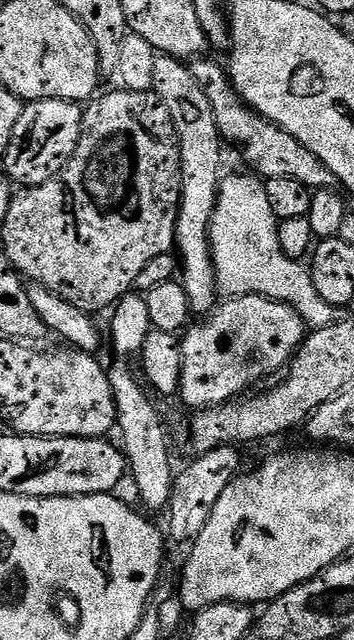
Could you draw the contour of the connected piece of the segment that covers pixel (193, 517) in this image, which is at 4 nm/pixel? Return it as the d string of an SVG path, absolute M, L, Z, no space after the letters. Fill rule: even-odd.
M236 444L224 445L215 451L194 456L192 458L194 461L182 473L180 470L174 476L167 506L167 514L169 513L167 537L170 542L192 543L197 540L203 527L207 527L207 519L211 519L211 511L215 511L215 503L219 503L219 495L223 495L225 488L238 476L242 468L241 453L238 449L240 448Z

